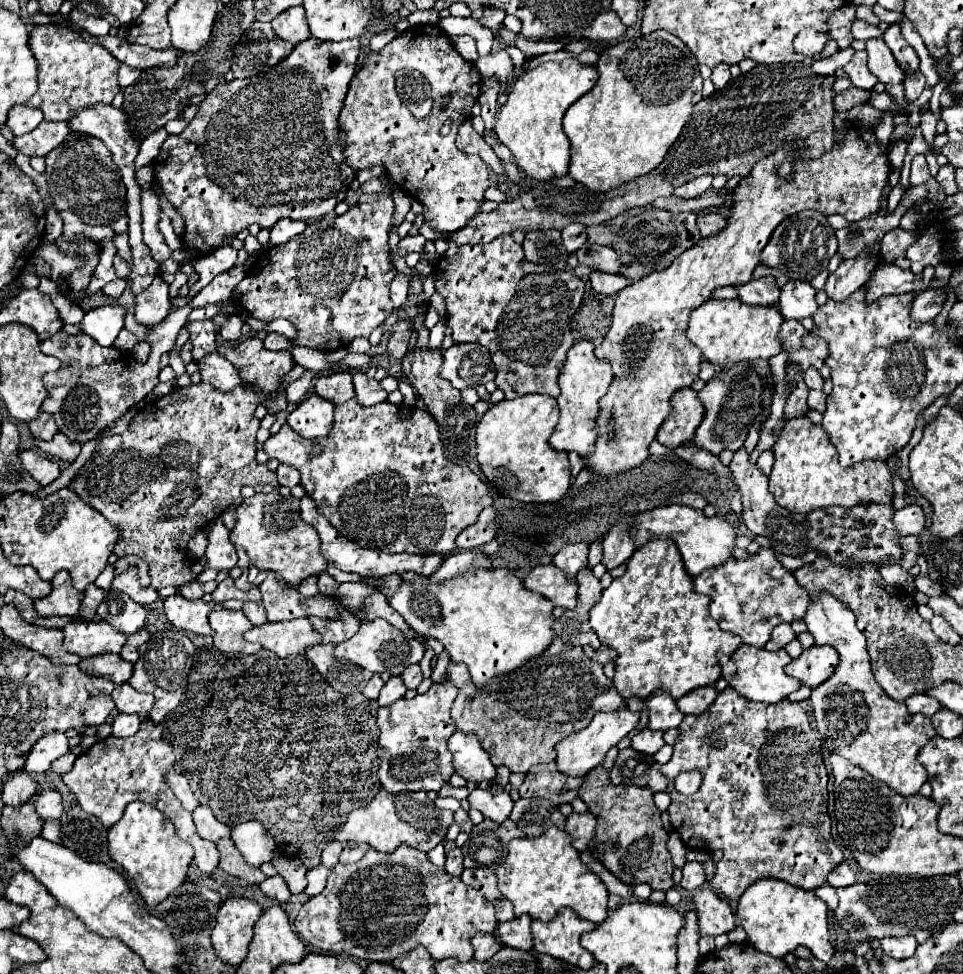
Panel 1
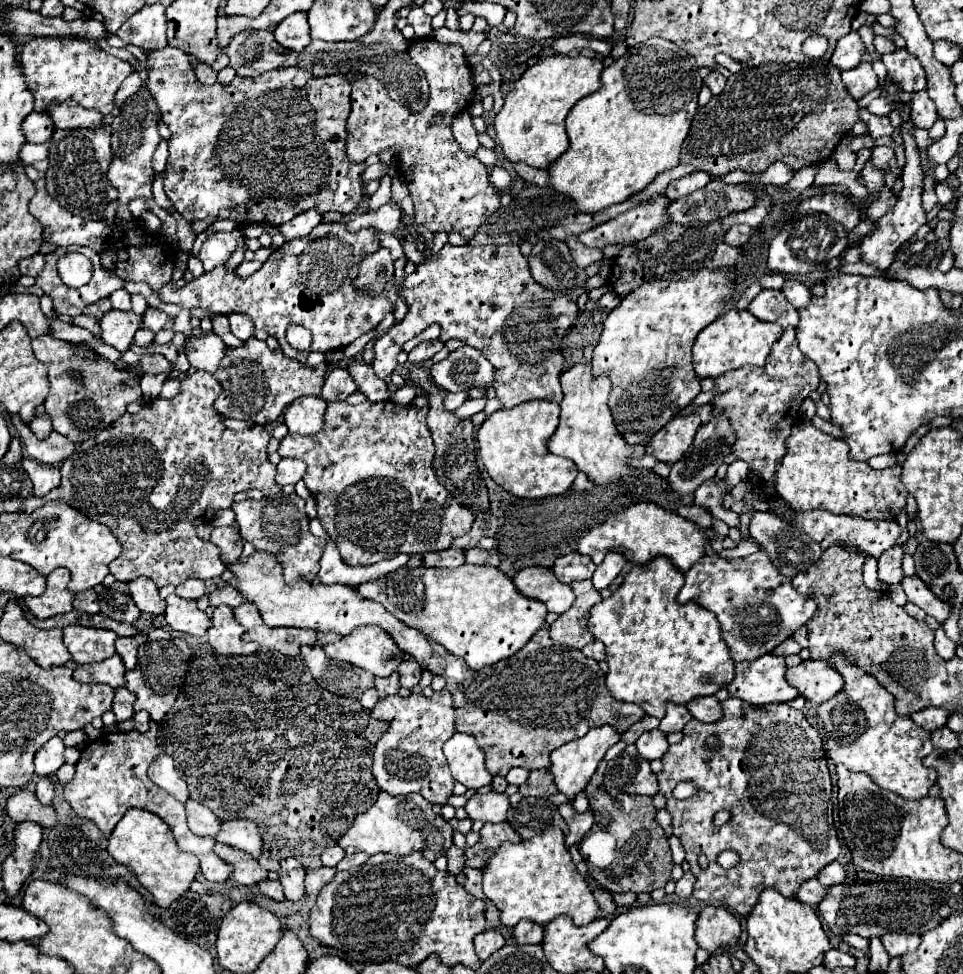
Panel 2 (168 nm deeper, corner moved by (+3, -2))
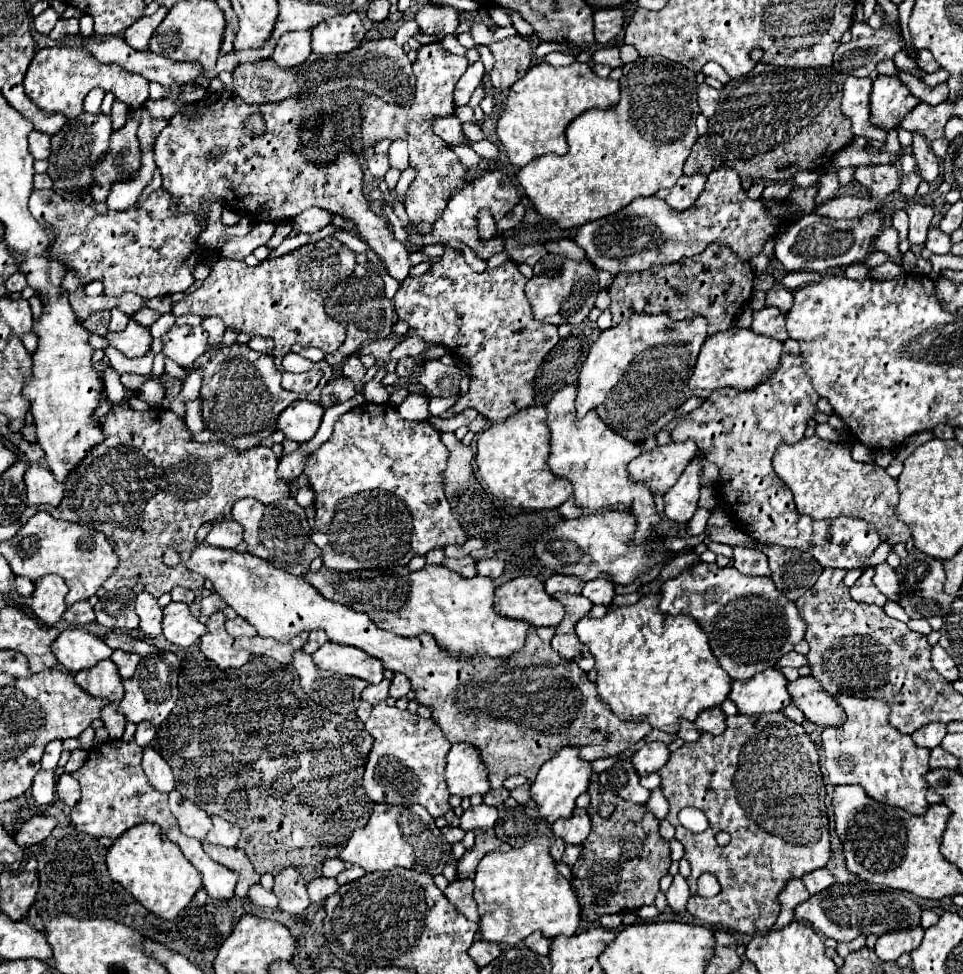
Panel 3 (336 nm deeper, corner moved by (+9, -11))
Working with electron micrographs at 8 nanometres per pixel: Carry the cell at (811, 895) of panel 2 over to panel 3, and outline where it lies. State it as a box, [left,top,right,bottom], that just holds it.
[772,878,808,930]

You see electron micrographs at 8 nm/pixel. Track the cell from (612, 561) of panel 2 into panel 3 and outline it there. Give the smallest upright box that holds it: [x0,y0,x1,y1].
[582,576,614,606]

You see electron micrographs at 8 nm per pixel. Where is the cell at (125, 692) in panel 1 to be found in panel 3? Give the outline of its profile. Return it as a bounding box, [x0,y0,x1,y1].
[102,702,126,740]

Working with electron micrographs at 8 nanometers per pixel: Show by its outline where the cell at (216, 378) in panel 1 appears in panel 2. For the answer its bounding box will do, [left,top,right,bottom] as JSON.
[186,333,228,375]

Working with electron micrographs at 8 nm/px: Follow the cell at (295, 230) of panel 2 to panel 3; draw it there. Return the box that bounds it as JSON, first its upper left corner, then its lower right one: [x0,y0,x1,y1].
[294,206,334,234]

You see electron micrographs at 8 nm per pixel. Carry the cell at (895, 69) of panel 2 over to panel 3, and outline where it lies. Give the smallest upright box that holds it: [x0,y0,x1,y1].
[870,76,918,132]

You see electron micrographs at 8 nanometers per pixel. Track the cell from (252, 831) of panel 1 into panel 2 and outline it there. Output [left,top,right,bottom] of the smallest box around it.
[216,819,262,859]

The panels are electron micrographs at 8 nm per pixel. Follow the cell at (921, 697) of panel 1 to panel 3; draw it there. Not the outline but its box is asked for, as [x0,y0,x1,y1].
[912,722,946,748]

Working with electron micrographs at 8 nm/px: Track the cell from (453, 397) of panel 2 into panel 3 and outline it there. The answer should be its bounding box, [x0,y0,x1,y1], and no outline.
[430,398,456,416]

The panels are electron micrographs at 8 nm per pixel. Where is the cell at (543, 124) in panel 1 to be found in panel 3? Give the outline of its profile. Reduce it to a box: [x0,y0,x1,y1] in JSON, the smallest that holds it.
[496,62,620,168]

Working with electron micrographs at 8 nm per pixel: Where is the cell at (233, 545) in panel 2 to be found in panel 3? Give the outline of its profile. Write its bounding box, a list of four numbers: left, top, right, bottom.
[206,518,244,548]

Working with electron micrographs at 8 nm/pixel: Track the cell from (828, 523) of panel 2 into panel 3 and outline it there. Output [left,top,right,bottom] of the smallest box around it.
[670,340,880,568]

